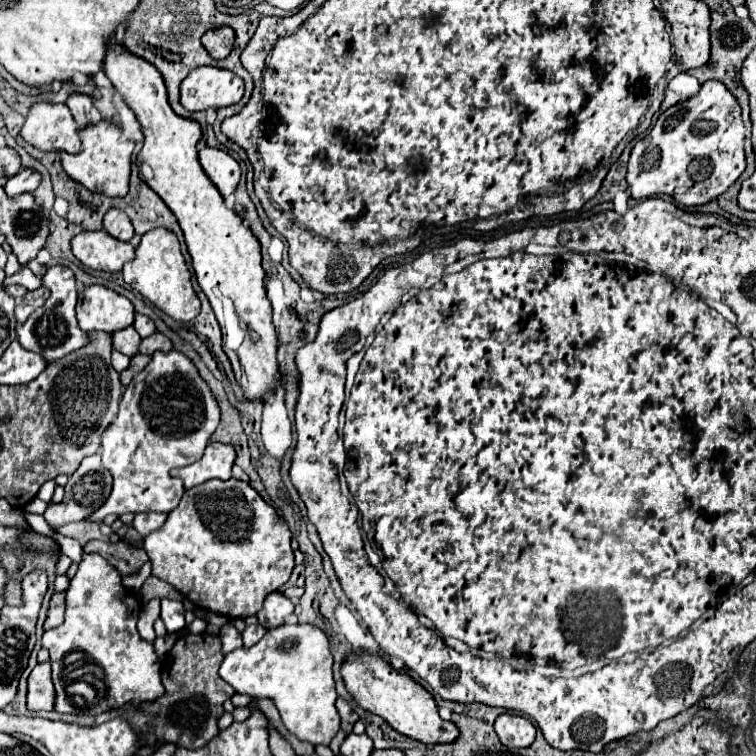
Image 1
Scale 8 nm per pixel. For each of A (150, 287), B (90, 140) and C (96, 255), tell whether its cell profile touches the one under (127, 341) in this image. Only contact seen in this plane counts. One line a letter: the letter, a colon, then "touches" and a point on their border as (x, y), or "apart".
A: apart
B: apart
C: apart

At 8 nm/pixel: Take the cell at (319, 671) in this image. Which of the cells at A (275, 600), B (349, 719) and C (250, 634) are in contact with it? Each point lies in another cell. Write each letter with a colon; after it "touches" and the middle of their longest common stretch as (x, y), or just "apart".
A: touches (275, 627)
B: touches (338, 712)
C: touches (256, 643)

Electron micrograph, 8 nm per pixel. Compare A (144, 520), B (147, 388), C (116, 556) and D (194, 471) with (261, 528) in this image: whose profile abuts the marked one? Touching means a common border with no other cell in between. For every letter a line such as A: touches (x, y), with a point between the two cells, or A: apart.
A: touches (156, 529)
B: touches (178, 503)
C: touches (146, 553)
D: touches (207, 480)

